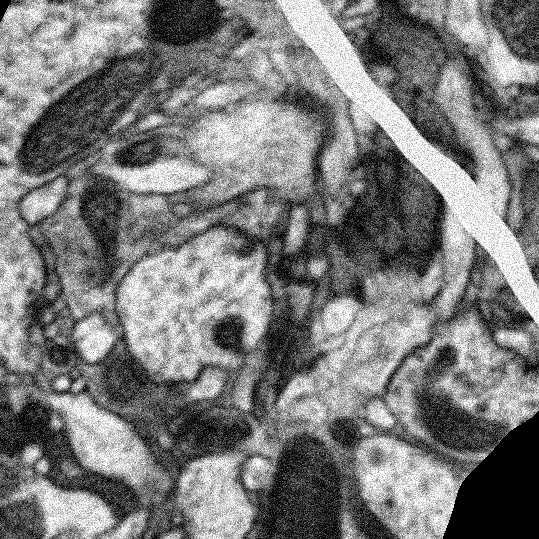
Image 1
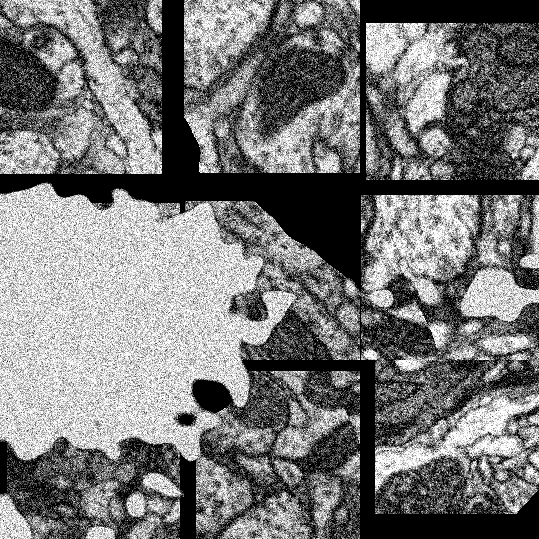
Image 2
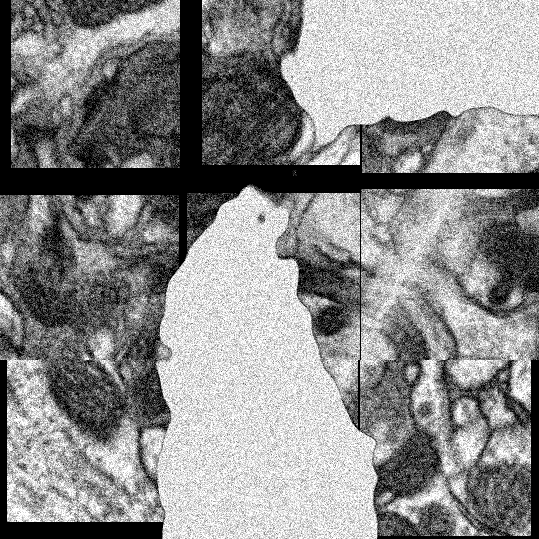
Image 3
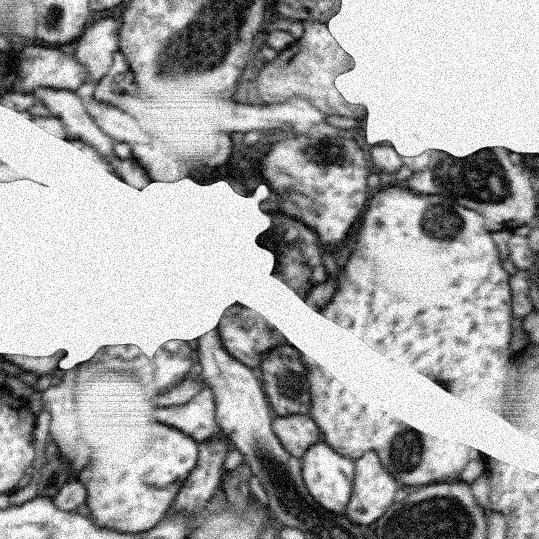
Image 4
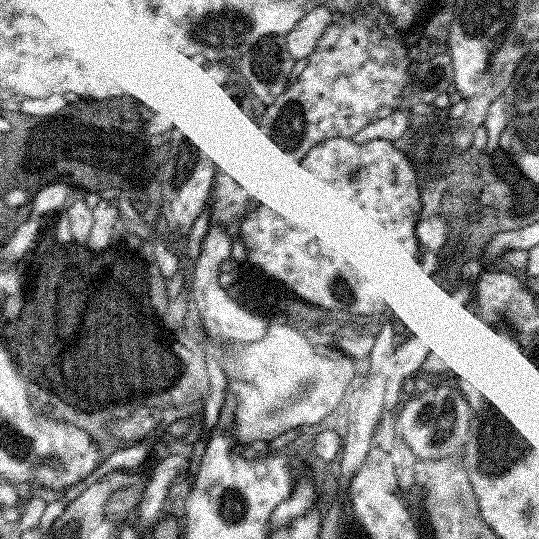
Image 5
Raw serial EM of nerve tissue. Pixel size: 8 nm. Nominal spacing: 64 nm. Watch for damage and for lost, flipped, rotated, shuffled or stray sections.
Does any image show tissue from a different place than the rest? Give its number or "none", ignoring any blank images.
4

